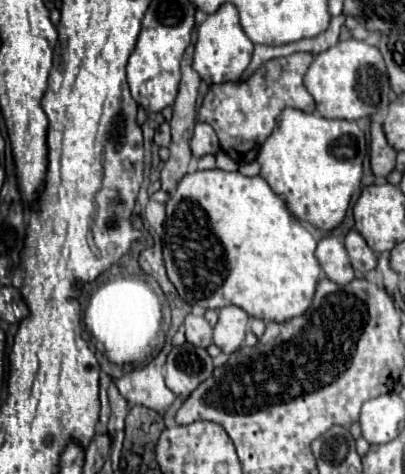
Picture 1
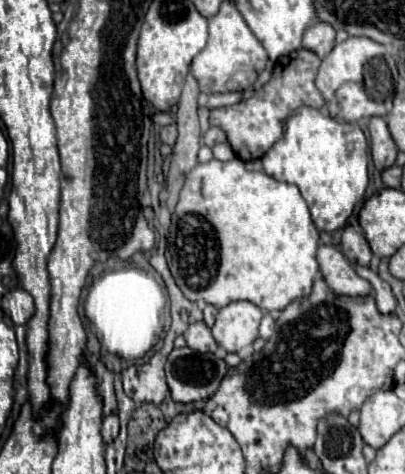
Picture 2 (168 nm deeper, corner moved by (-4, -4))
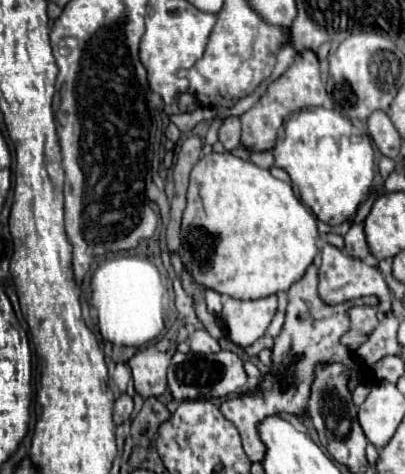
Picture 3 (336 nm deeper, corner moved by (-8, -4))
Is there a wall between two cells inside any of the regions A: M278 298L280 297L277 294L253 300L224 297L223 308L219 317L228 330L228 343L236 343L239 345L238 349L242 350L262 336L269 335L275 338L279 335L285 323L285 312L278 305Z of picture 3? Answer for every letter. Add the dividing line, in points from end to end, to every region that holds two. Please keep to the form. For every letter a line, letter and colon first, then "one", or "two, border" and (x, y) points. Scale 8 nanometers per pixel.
A: two, border (279, 309), (267, 326), (267, 334)

